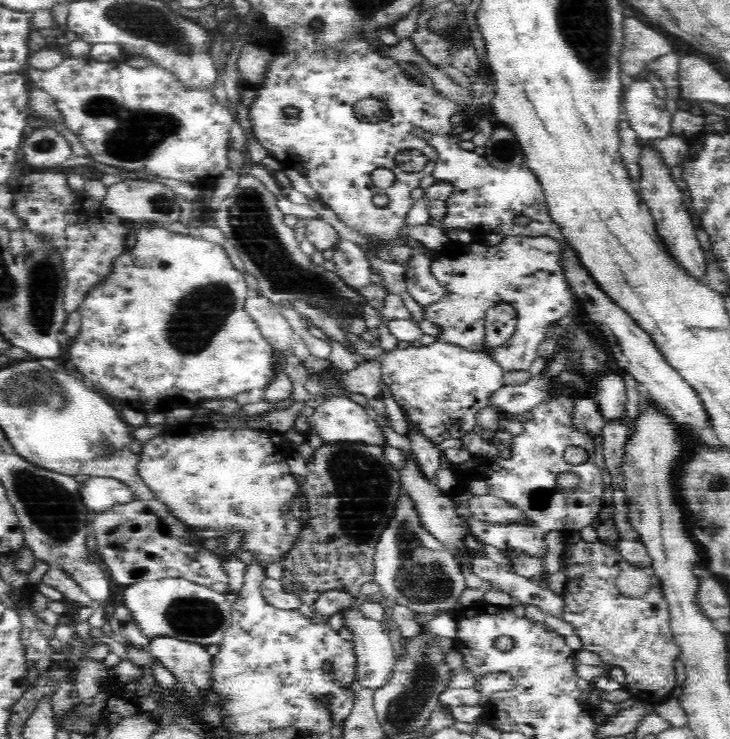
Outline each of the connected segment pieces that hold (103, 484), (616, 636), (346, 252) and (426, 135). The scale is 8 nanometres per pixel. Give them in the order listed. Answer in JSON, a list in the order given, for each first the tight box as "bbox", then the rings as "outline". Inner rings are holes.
[{"bbox":[81,476,137,513],"outline":[[[108,476],[90,477],[81,487],[81,494],[90,512],[96,511],[97,513],[114,506],[114,504],[137,499],[137,494],[128,486],[128,482]]]},{"bbox":[559,539,680,706],"outline":[[[565,539],[559,557],[560,568],[566,576],[560,617],[580,637],[584,649],[596,653],[603,663],[625,671],[623,688],[643,704],[653,706],[676,693],[675,660],[680,647],[672,635],[669,602],[662,581],[651,564],[646,568],[652,588],[644,596],[622,594],[616,586],[616,576],[624,557],[616,547],[598,539],[596,542],[569,542]]]},{"bbox":[331,238,374,286],"outline":[[[336,238],[336,244],[332,246],[334,252],[332,254],[331,260],[335,264],[335,273],[349,286],[364,286],[368,284],[374,278],[372,274],[372,269],[368,259],[364,256],[362,248],[346,238]]]},{"bbox":[412,126,561,240],"outline":[[[412,126],[412,135],[428,142],[438,151],[438,160],[432,176],[436,182],[450,183],[454,192],[445,200],[446,213],[440,226],[445,232],[451,229],[464,229],[478,235],[494,233],[520,236],[544,235],[558,240],[561,238],[560,226],[550,217],[546,195],[536,173],[528,167],[510,167],[497,170],[472,150],[460,148],[456,137],[448,134],[430,132],[421,126]],[[516,218],[528,218],[529,224],[518,226]]]}]

